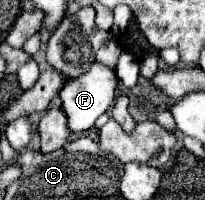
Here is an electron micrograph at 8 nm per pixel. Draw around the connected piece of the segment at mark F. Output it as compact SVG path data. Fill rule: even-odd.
M94 63L86 75L76 77L76 79L70 79L62 87L62 91L60 91L60 101L62 101L62 107L60 109L64 111L64 115L68 119L70 133L82 135L88 129L92 129L94 127L94 121L112 107L114 97L116 97L116 87L118 87L116 73L112 69L106 69L100 63Z

